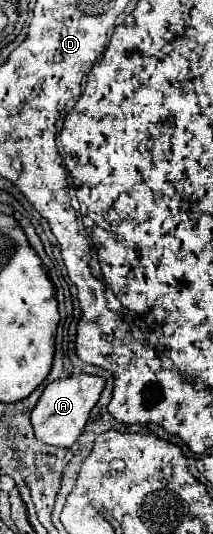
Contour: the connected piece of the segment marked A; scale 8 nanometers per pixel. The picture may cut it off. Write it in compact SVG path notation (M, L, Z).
M73 374L67 378L59 378L45 386L37 406L31 412L31 424L35 428L35 438L43 444L51 444L57 448L71 448L83 434L91 408L97 404L105 380L89 374Z

